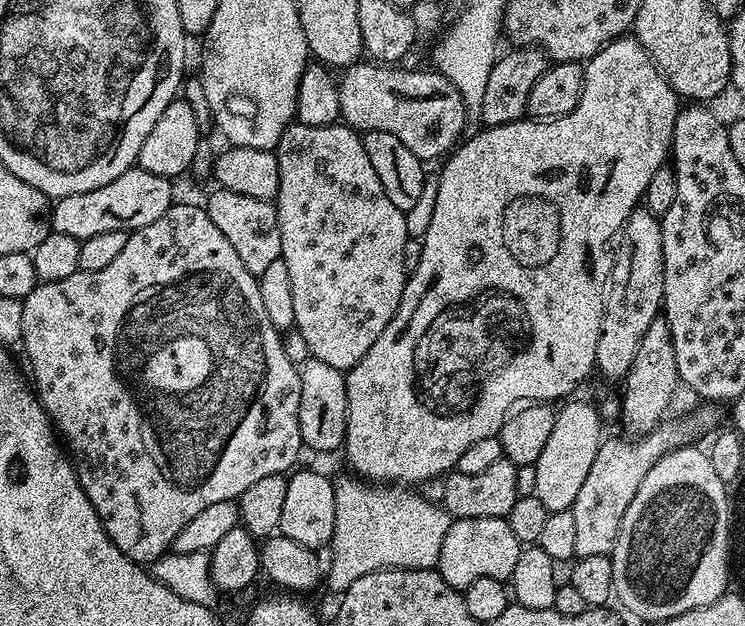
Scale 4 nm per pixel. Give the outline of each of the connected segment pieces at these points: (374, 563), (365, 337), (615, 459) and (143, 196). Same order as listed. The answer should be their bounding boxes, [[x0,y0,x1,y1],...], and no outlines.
[[326,475,453,594],[274,122,410,370],[571,418,692,556],[50,166,172,241]]

